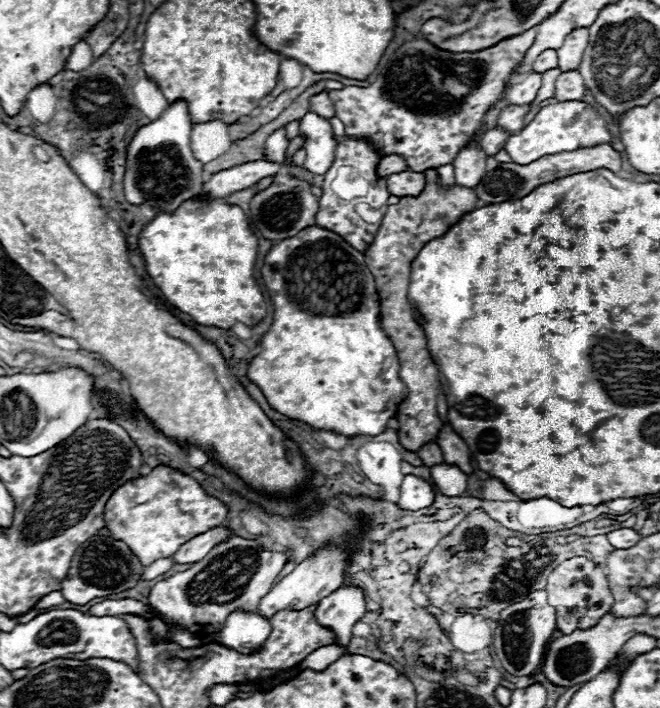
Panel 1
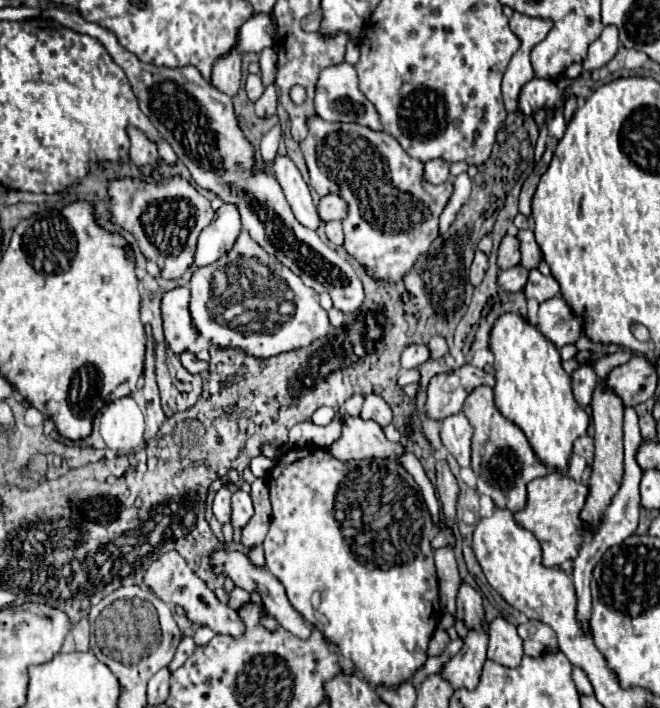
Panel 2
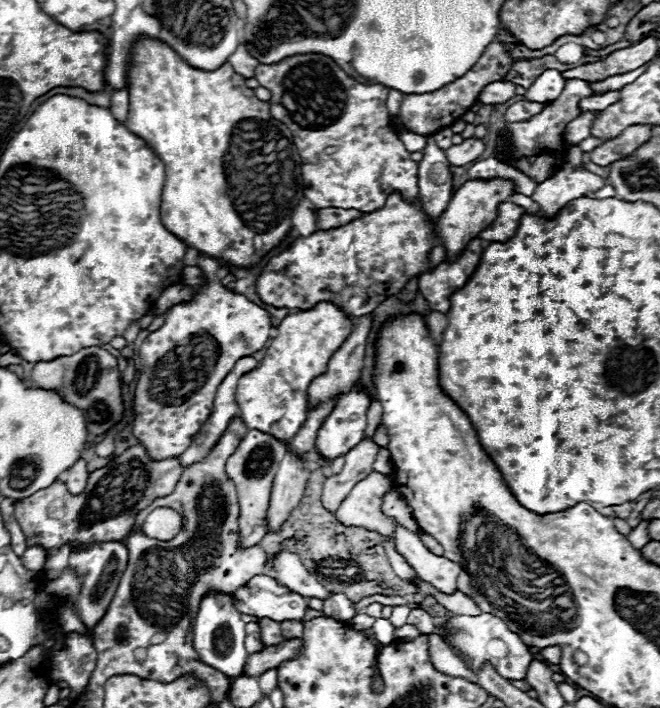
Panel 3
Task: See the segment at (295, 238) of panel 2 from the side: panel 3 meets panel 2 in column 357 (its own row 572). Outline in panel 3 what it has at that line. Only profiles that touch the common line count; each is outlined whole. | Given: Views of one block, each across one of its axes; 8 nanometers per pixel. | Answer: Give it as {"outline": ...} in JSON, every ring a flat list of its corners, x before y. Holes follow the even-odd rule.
{"outline":[[280,550,272,556,272,568,276,572,276,580,282,586,288,586,290,590,296,590,296,594,306,598,320,598,324,600,328,596,328,590,316,580,314,574,306,570,298,554,292,554,288,550]]}

